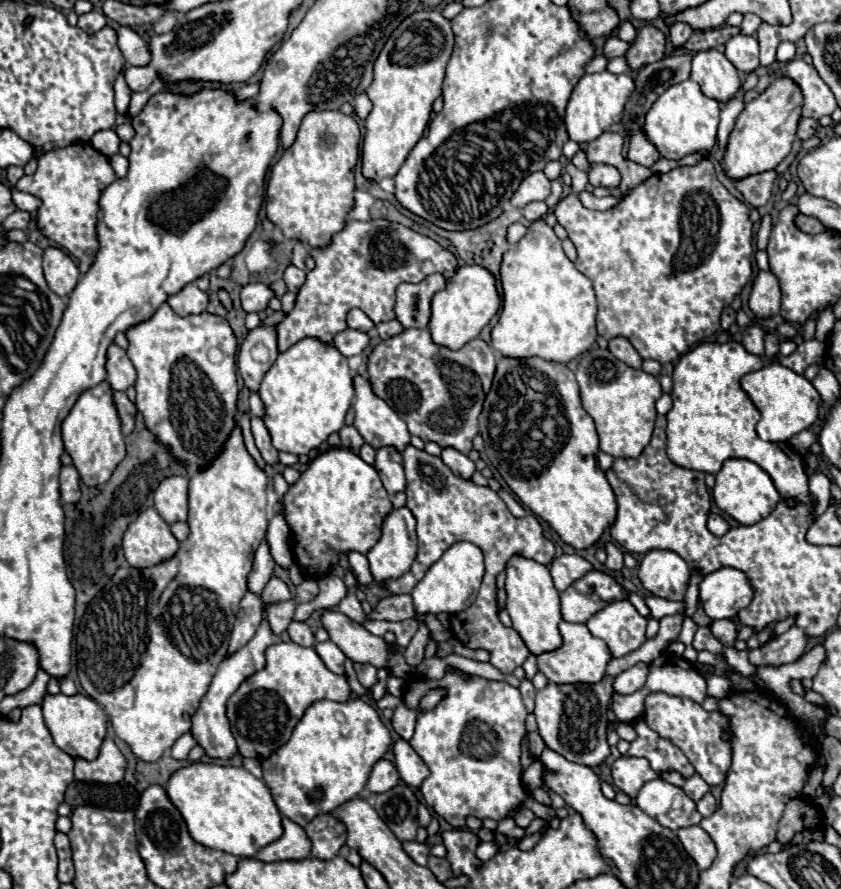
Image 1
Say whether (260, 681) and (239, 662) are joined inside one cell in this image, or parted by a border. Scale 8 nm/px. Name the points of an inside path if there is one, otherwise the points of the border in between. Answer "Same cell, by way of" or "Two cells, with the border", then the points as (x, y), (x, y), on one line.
Two cells, with the border (238, 753), (237, 743), (228, 723), (226, 713), (227, 700), (249, 676), (265, 667), (265, 650), (271, 644), (281, 641)

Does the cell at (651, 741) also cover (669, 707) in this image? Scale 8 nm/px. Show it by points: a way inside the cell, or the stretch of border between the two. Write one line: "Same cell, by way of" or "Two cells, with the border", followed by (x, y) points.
Two cells, with the border (643, 719), (651, 730), (655, 730), (659, 736), (671, 740), (673, 744), (676, 744), (685, 753), (693, 768), (695, 768), (696, 773)

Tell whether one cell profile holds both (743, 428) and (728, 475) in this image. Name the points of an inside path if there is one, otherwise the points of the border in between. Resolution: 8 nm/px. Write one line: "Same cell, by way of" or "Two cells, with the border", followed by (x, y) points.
Two cells, with the border (716, 475), (722, 468), (725, 460), (729, 458), (746, 458), (761, 466), (769, 474), (775, 483), (775, 488), (779, 492), (781, 500)

